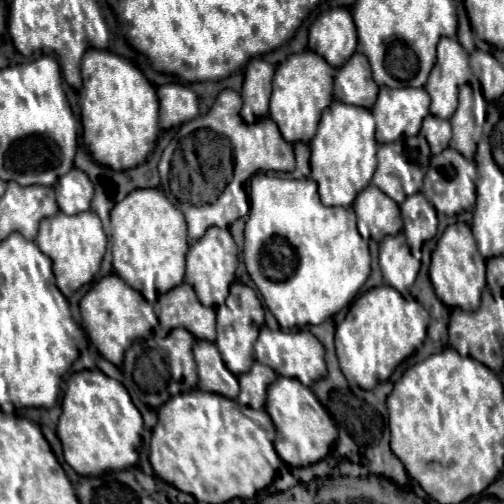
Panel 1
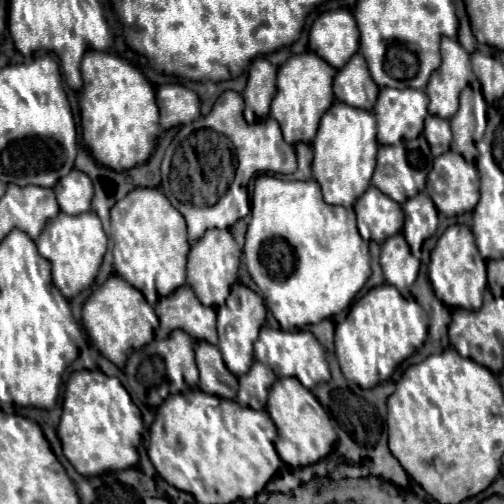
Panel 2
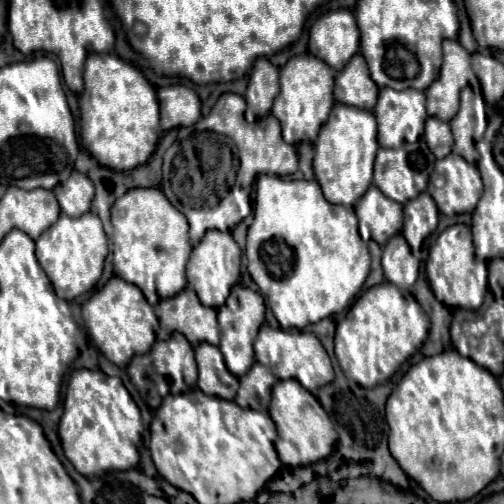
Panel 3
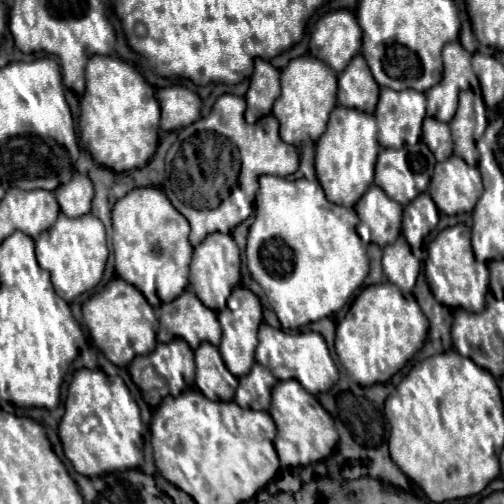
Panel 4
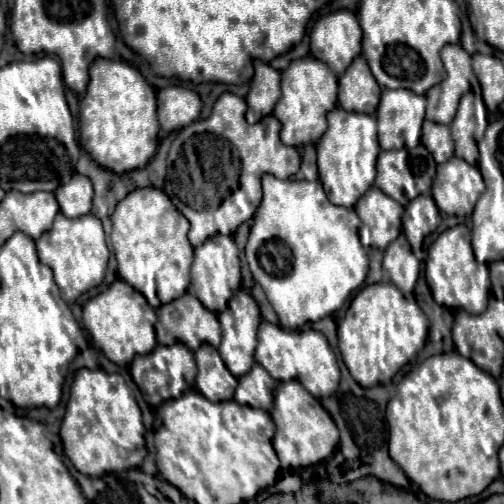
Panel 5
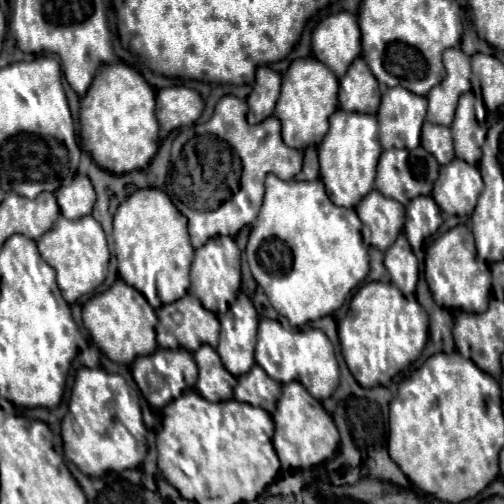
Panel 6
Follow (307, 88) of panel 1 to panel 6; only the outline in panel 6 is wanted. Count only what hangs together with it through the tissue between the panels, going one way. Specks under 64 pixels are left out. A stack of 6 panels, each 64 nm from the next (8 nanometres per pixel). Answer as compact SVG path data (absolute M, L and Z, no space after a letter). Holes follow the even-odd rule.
M300 58L290 64L282 76L282 94L276 102L274 116L282 122L282 138L290 148L308 148L320 144L328 132L328 118L338 108L338 78L316 58Z

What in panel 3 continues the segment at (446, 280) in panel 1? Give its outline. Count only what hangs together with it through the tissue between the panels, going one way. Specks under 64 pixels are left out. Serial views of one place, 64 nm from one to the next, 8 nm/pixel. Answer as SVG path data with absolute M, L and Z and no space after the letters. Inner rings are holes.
M454 224L436 238L426 262L426 276L434 296L442 304L466 310L478 310L482 306L488 290L488 266L485 261L476 258L472 234L466 224Z

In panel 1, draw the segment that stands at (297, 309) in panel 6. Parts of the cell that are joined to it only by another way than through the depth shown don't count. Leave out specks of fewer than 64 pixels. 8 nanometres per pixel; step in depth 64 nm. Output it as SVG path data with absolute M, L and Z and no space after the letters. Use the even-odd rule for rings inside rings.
M256 174L250 182L250 218L244 229L243 262L260 290L268 310L274 314L282 330L322 324L348 306L360 292L371 273L368 244L358 234L352 206L324 206L314 188L314 180L288 180Z

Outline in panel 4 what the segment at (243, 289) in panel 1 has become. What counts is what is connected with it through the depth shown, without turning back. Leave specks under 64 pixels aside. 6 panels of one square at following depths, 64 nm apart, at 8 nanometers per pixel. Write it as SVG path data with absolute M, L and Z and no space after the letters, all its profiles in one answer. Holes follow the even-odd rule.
M234 288L227 300L226 307L218 313L218 320L221 325L222 339L218 346L220 354L224 356L224 364L228 364L228 370L234 376L244 376L252 364L254 364L254 350L256 350L256 332L262 322L262 306L258 296L254 296L248 288Z

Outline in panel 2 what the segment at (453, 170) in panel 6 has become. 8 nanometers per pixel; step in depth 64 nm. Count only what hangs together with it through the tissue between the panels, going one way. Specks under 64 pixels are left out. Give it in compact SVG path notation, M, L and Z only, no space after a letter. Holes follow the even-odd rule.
M452 150L446 152L444 156L438 156L434 160L432 172L428 174L426 194L432 196L438 212L446 216L458 216L464 212L472 212L480 200L480 178L478 178L476 166L466 162L458 152L452 152Z

